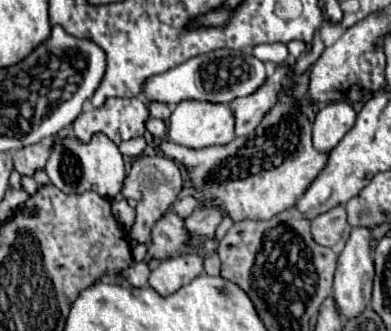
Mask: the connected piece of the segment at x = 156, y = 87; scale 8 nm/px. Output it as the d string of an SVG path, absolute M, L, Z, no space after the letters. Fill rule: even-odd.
M219 49L211 51L207 55L191 57L189 61L161 73L155 77L149 77L143 85L143 95L147 101L159 101L165 105L179 105L181 101L195 99L195 101L213 101L229 105L237 97L247 97L249 93L255 93L267 79L265 65L243 51L231 51L231 49ZM205 79L205 87L203 87Z

